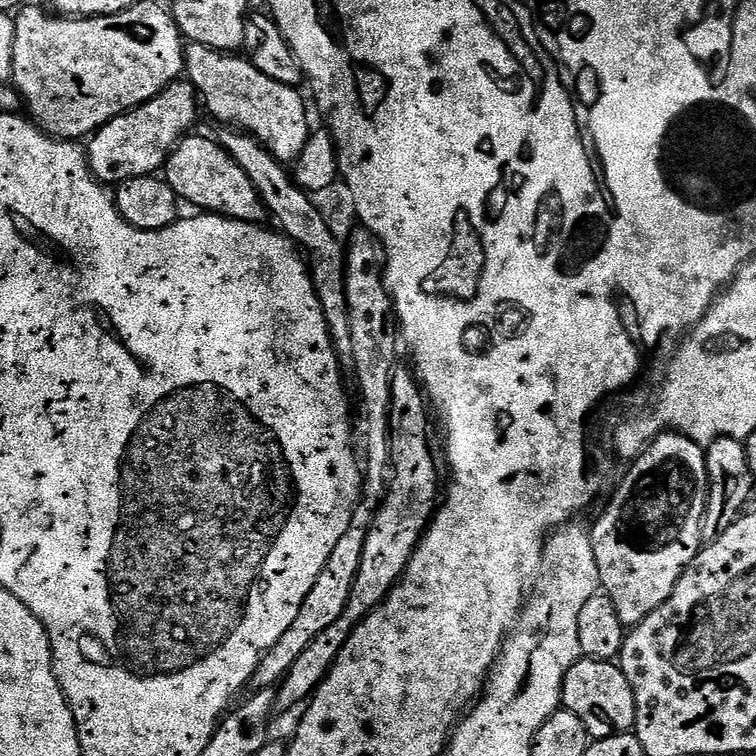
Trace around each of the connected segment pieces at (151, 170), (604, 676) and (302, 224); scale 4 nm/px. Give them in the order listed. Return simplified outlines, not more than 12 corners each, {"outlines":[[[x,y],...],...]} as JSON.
{"outlines":[[[175,80],[87,141],[105,186],[159,173],[202,104]],[[582,658],[563,707],[601,740],[636,726],[619,663]],[[247,132],[221,146],[306,253],[341,365],[353,363],[345,245],[311,195]]]}

